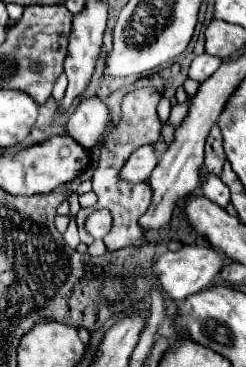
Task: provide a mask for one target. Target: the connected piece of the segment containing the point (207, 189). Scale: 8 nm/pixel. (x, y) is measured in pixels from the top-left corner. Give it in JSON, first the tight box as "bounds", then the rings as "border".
{"bounds":[202,175,230,209],"border":[[[208,175],[208,179],[202,185],[202,193],[222,209],[226,209],[226,205],[230,203],[230,189],[216,175]]]}

